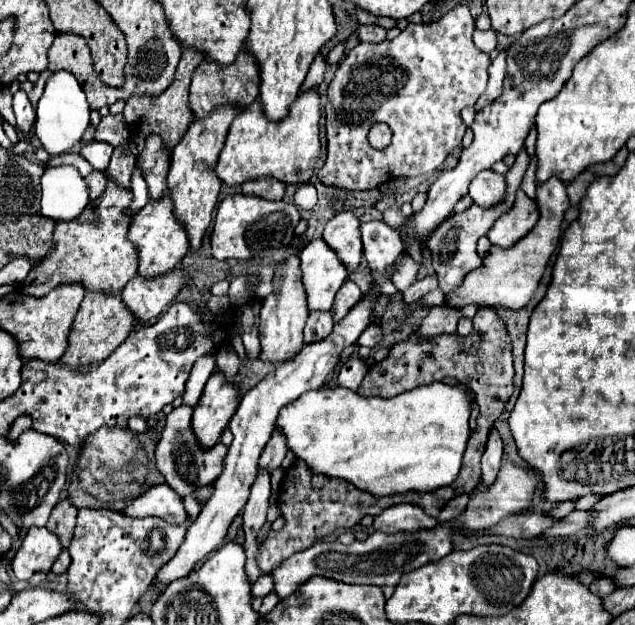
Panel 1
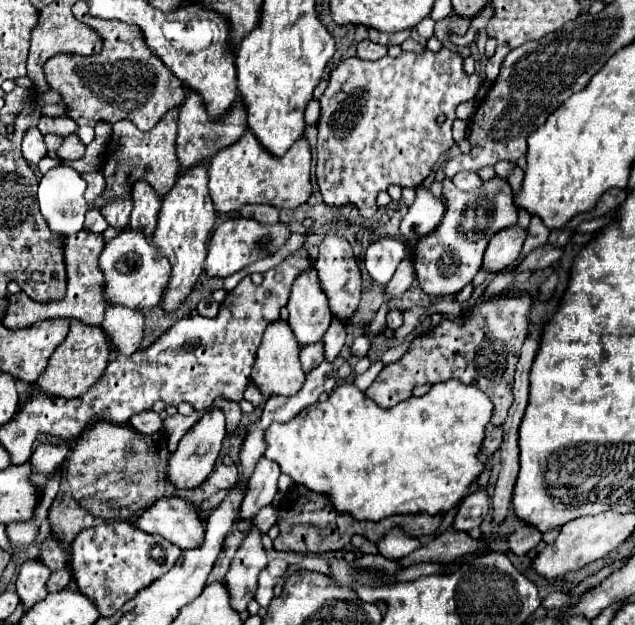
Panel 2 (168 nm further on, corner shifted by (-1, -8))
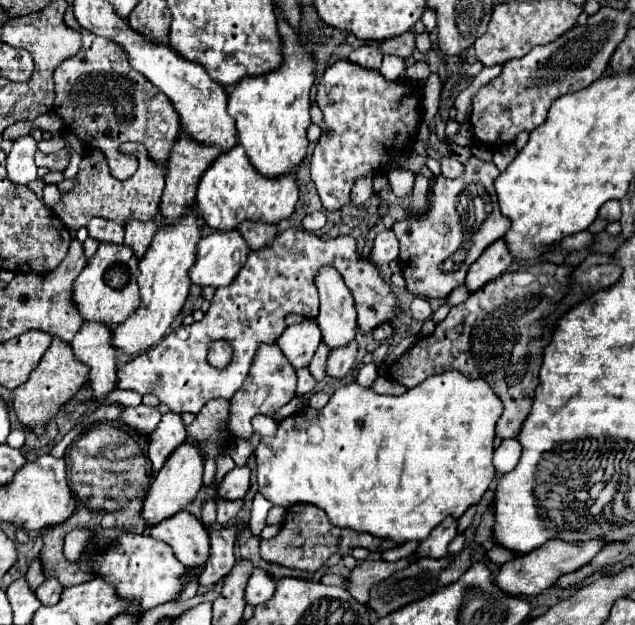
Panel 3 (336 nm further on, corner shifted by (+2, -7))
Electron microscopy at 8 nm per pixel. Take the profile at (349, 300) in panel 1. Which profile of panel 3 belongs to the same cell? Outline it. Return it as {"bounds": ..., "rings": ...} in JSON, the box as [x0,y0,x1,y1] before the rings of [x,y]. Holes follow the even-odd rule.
{"bounds":[311,344,329,380],"rings":[[[319,344],[319,348],[317,348],[317,352],[315,352],[315,356],[313,356],[313,360],[311,360],[311,374],[315,376],[315,380],[323,380],[325,376],[327,376],[327,372],[325,372],[325,368],[327,368],[327,358],[329,358],[329,346],[325,346],[325,344]]]}

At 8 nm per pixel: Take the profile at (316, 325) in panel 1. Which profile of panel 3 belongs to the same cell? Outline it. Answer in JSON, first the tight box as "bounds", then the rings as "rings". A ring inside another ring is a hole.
{"bounds":[297,368,315,396],"rings":[[[303,368],[303,370],[297,370],[297,378],[299,378],[299,382],[297,382],[297,396],[307,396],[311,390],[313,390],[313,386],[315,386],[315,378],[311,378],[311,372],[309,372],[309,368]]]}

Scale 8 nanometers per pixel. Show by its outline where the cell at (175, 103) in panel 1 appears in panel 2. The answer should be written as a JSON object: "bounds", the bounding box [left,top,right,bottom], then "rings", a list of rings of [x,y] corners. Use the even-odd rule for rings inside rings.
{"bounds":[90,109,178,209],"rings":[[[178,109],[168,111],[166,117],[152,131],[138,131],[130,121],[118,121],[112,127],[112,137],[106,143],[106,151],[102,155],[102,175],[106,179],[106,189],[102,195],[90,205],[90,209],[102,209],[104,205],[126,199],[132,193],[136,181],[146,181],[160,199],[168,195],[178,179],[178,159],[176,159],[176,121]]]}

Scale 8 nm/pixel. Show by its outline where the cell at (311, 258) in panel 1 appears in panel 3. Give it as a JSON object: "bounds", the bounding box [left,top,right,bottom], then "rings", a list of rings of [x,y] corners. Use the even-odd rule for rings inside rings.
{"bounds":[277,318,321,368],"rings":[[[305,318],[299,324],[287,326],[281,338],[277,340],[277,346],[283,350],[285,358],[295,368],[303,368],[309,366],[319,342],[321,342],[321,332],[315,318]]]}

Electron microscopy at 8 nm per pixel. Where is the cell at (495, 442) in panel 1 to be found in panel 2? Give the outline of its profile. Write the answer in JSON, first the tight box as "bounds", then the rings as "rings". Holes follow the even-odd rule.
{"bounds":[452,489,490,531],"rings":[[[478,489],[478,491],[474,491],[472,495],[468,495],[460,503],[452,527],[456,531],[470,531],[474,527],[480,527],[480,523],[488,515],[488,511],[490,511],[488,493],[486,493],[486,489]]]}

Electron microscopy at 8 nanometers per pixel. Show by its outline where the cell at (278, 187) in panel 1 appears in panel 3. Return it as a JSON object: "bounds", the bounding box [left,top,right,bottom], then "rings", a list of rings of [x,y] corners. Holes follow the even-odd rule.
{"bounds":[239,222,277,250],"rings":[[[243,222],[243,226],[239,226],[239,232],[243,234],[243,238],[251,246],[251,250],[259,250],[277,234],[277,224]]]}

